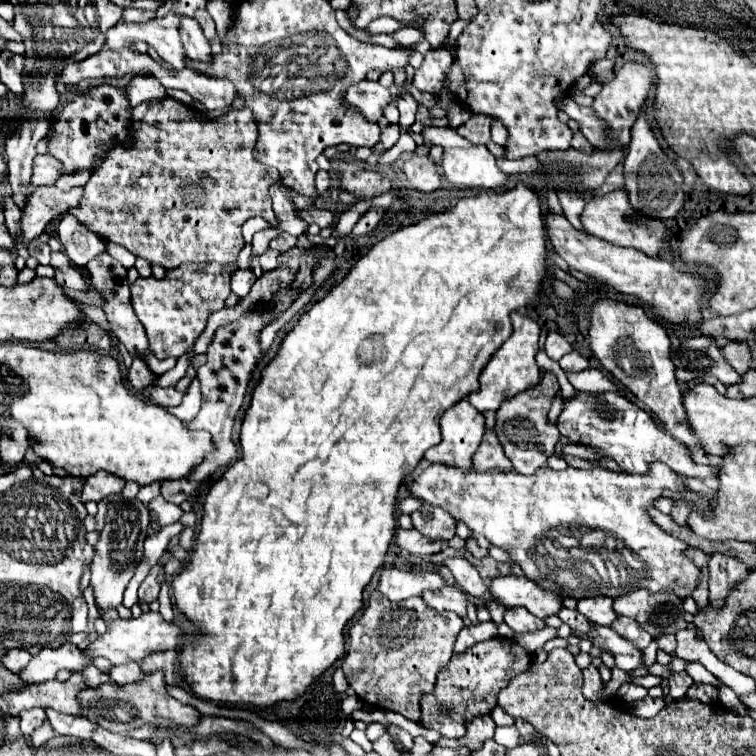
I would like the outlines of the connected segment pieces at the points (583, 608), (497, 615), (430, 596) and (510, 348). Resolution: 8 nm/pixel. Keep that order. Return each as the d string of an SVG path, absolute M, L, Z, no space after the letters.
M592 596L578 602L578 610L592 622L600 626L612 626L612 622L618 618L614 610L614 600L606 596Z
M494 596L486 598L484 600L484 606L488 608L488 612L490 612L490 616L492 616L494 622L502 622L502 616L506 612L506 606L502 606L502 602L498 598L494 598Z
M446 586L442 588L442 592L424 592L422 594L424 604L428 604L436 614L444 614L444 612L454 612L460 618L466 618L466 610L468 610L468 594L462 588L456 586Z
M512 312L510 320L512 320L512 328L514 328L512 336L490 356L488 364L482 368L482 372L480 372L480 390L468 396L468 402L478 412L498 410L502 402L514 398L520 392L536 388L538 382L540 382L540 370L534 362L534 354L538 352L540 326L534 320L530 320L528 316L520 314L520 312Z

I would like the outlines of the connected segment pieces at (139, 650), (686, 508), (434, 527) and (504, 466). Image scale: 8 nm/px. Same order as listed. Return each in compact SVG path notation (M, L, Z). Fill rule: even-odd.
M146 612L140 618L132 618L132 620L116 620L108 632L104 636L100 636L96 642L92 642L88 648L90 652L94 652L94 656L104 656L108 658L114 666L118 664L128 664L128 662L142 662L146 656L154 654L154 652L166 652L166 650L174 650L180 646L184 632L182 628L178 628L174 622L166 622L158 612Z
M675 501L673 504L673 508L670 512L674 521L679 525L685 525L685 518L688 517L689 513L693 510L695 505L691 502L687 501Z
M422 504L416 512L410 514L414 528L422 532L428 538L442 538L450 540L454 532L454 518L448 512L442 512L442 508L434 508L430 504Z
M486 432L482 438L482 444L476 452L474 458L474 470L476 472L490 472L490 470L500 470L500 472L510 472L514 466L502 452L502 446L496 438L494 432Z

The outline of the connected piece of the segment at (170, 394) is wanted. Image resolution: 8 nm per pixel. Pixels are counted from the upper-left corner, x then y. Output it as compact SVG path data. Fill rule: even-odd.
M146 388L144 394L160 406L178 406L184 398L184 392L180 392L176 388Z

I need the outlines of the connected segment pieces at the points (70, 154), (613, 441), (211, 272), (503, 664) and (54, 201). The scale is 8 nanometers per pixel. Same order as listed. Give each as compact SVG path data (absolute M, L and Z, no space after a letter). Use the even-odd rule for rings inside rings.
M96 86L86 94L76 96L68 102L58 114L58 122L52 126L52 138L48 152L62 160L66 174L92 168L94 154L100 154L104 148L112 148L114 144L122 144L126 140L126 124L130 122L130 106L126 100L126 92L112 86Z
M578 392L574 400L564 404L564 410L558 418L558 430L562 436L568 436L576 444L600 448L602 454L616 460L618 466L628 474L646 476L654 462L664 462L674 472L686 478L704 480L720 476L720 466L696 464L692 460L692 450L686 444L666 434L666 430L662 430L648 412L644 412L642 408L638 408L636 404L614 392L604 392L604 394Z
M186 262L178 268L166 270L166 276L162 280L156 280L154 276L138 278L130 286L132 308L138 320L144 324L146 336L150 340L150 352L158 360L164 360L168 356L178 358L192 348L196 336L204 330L208 316L224 308L224 300L230 294L230 274L234 270L234 264L222 266L216 262Z
M492 638L486 642L478 642L476 646L472 646L470 650L462 652L460 656L452 658L446 668L442 668L442 672L438 674L438 682L434 686L434 692L422 696L422 726L426 728L434 728L438 730L442 736L446 738L462 738L462 736L454 736L458 730L456 728L464 728L466 720L472 720L478 714L488 714L494 706L496 706L496 696L502 688L506 688L520 672L524 672L526 668L530 668L530 654L518 646L516 642L508 640L508 638ZM438 718L450 718L450 724L438 724Z
M38 186L34 194L28 196L26 208L22 214L22 236L26 242L38 238L50 220L68 212L76 206L84 194L84 188L72 188L68 192L58 190L56 186Z

